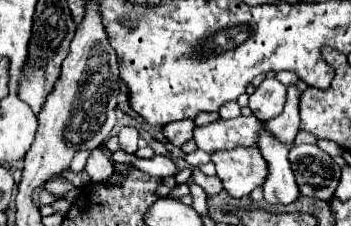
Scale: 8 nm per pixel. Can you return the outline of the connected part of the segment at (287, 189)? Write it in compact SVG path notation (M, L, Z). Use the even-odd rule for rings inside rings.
M266 128L260 130L258 150L268 164L268 176L264 182L264 200L268 204L290 204L298 198L300 190L294 180L294 172L288 162L288 152L292 146L278 142Z

